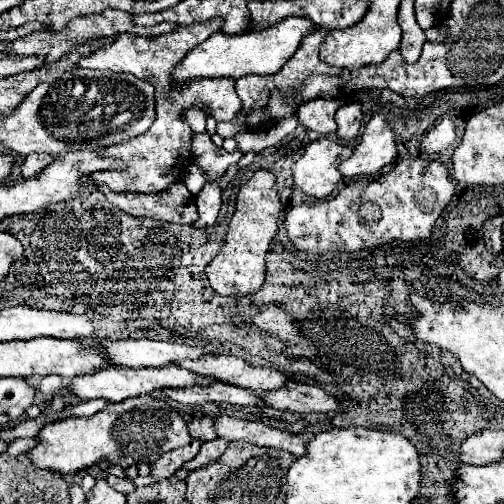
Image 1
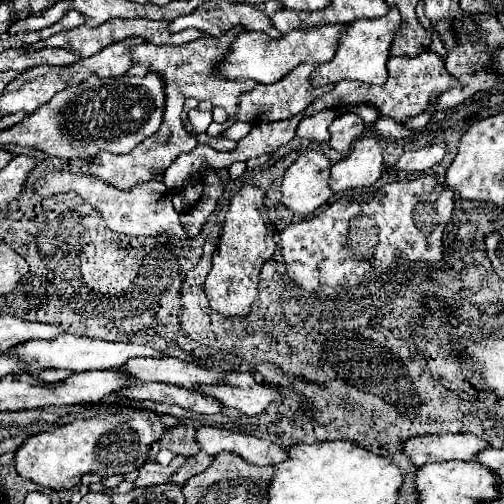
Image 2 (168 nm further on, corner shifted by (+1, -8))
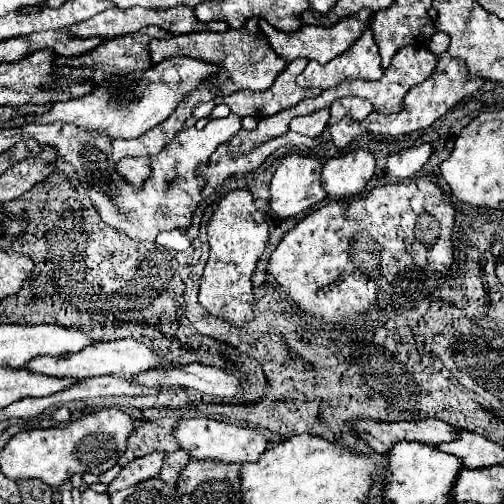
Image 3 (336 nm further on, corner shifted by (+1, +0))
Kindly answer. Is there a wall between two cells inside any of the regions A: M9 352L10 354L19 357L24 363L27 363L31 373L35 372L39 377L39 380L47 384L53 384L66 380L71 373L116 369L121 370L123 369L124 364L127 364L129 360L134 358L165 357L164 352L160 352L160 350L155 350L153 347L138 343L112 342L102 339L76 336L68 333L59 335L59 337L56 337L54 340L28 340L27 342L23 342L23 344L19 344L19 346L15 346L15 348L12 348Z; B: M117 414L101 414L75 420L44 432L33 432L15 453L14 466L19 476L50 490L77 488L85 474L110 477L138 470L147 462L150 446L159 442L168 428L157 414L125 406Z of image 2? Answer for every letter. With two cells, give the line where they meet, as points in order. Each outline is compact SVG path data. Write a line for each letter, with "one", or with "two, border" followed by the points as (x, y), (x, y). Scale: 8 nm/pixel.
A: two, border (71, 372), (60, 368), (45, 368), (40, 369), (36, 373)
B: one

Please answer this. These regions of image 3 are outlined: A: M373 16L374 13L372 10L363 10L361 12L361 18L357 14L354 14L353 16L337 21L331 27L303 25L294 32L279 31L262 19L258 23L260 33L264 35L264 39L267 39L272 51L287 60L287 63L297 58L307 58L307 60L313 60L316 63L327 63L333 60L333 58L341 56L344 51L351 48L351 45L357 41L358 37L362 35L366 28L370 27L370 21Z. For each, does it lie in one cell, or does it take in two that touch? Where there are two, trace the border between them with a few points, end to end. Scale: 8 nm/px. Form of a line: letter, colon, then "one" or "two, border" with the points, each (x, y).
A: one

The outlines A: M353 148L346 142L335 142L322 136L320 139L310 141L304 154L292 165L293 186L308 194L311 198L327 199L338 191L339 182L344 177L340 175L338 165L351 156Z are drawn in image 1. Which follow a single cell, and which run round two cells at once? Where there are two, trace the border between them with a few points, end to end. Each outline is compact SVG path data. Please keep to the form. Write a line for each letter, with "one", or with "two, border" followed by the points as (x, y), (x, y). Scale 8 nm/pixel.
A: one

